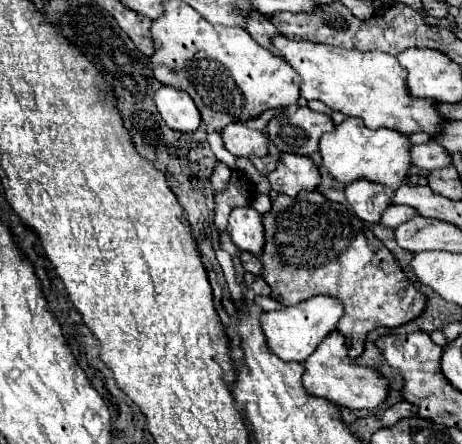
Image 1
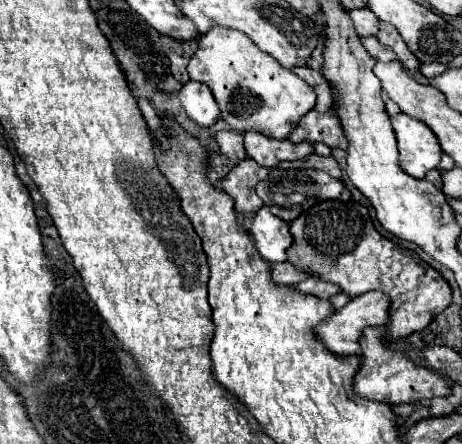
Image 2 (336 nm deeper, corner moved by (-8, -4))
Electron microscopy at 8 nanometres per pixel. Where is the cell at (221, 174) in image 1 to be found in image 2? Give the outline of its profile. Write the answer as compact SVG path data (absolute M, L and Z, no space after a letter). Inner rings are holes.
M222 130L216 136L220 152L230 158L232 162L242 162L246 158L246 150L244 150L244 136L232 130Z

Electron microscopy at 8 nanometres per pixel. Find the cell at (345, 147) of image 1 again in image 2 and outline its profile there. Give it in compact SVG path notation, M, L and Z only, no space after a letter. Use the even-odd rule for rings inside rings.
M398 114L392 118L392 126L398 138L400 164L404 172L414 178L424 178L428 170L438 168L442 148L436 134L418 118Z

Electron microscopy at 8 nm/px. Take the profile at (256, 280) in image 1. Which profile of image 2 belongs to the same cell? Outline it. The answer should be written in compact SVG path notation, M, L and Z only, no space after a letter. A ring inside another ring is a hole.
M306 278L304 282L296 284L296 288L298 288L300 292L314 294L314 296L324 298L324 300L328 300L328 298L332 298L332 296L336 296L336 294L342 292L338 286L332 286L330 282L324 282L324 280L318 280L318 278Z

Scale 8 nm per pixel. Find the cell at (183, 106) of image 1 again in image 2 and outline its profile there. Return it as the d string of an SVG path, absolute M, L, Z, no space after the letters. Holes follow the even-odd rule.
M186 82L178 94L186 114L190 120L194 120L200 126L212 126L220 118L220 108L216 106L216 100L212 98L212 92L208 86L200 82Z

